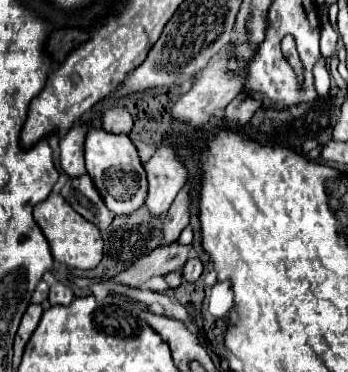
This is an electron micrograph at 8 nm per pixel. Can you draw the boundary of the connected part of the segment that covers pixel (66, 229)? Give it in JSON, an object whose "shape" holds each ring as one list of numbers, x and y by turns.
{"shape":[[51,192,47,196,47,200,43,200,43,202,39,202,35,206,33,216,35,216,41,232,45,234,45,238,47,238,47,242,51,246,53,258,57,262,63,262,63,264,67,264,71,268,81,268,81,270,95,268,101,262,103,240,101,240,99,228,95,228,95,224,91,224,87,220,81,220,81,216,65,202,65,198,61,194]]}

